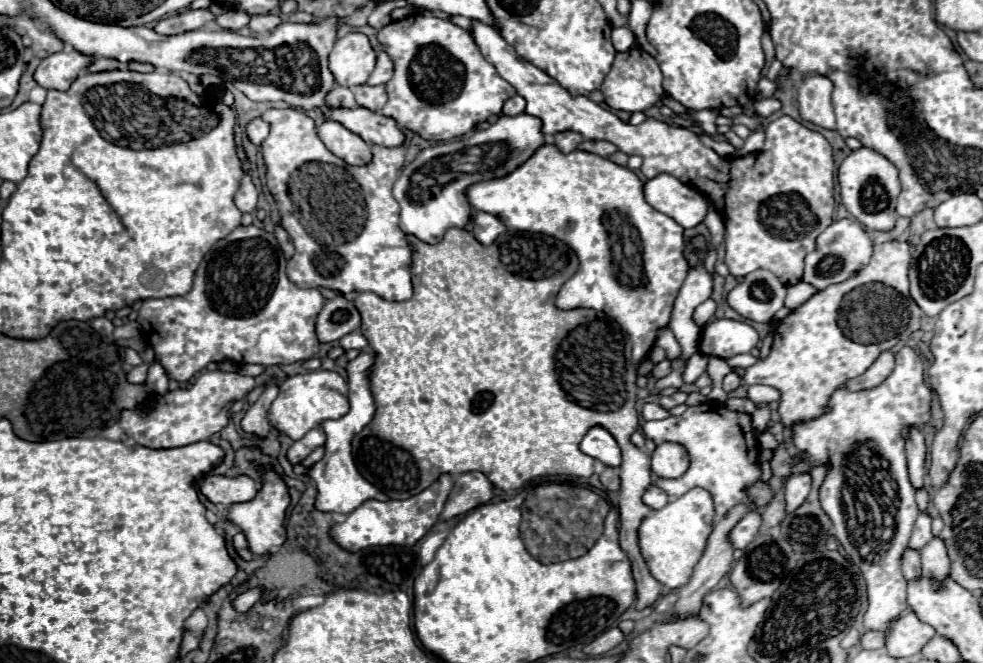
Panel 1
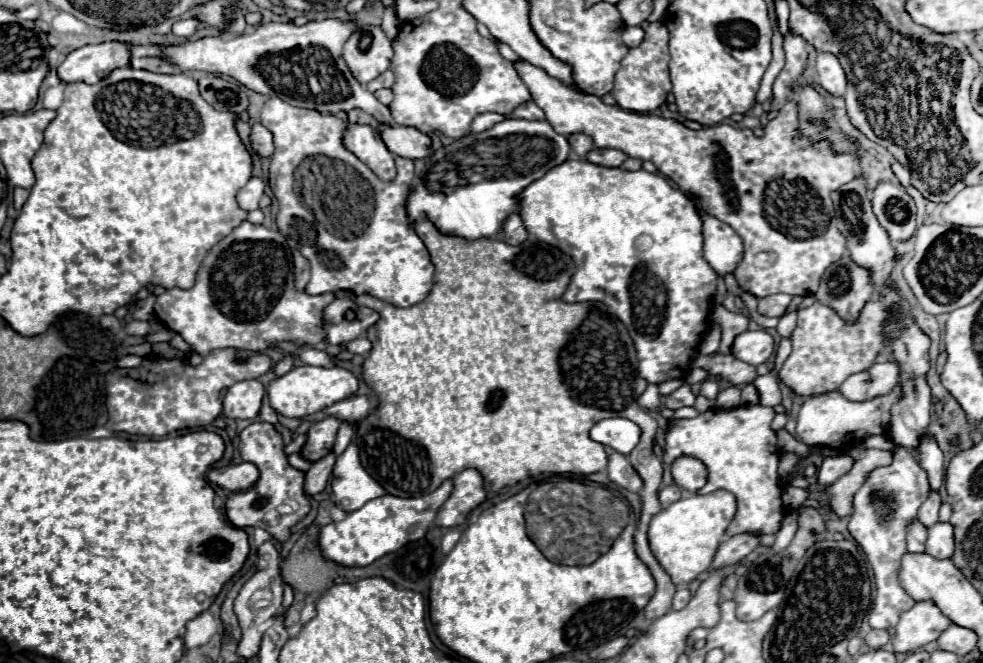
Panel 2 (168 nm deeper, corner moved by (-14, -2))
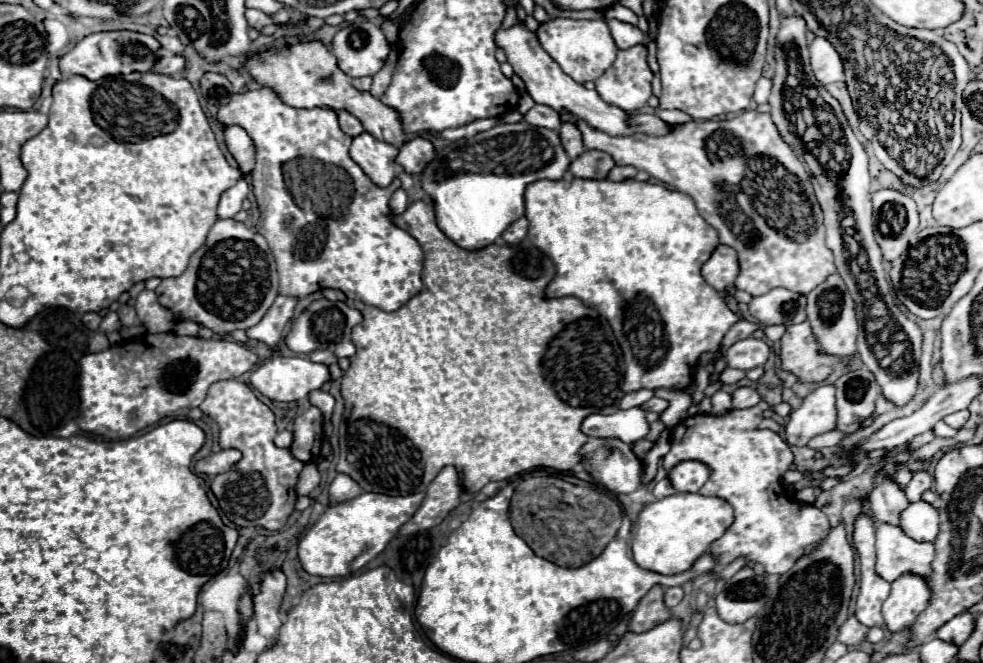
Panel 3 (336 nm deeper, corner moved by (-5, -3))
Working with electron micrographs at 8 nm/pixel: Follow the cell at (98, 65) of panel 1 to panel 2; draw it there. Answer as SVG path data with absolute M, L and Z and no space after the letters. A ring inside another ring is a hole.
M140 57L140 59L130 59L130 65L134 69L146 69L146 71L154 71L154 73L168 73L170 71L170 63L162 61L158 57Z

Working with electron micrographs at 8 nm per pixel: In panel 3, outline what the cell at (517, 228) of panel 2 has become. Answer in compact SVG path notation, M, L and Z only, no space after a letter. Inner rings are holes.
M519 218L517 222L513 222L505 232L503 232L503 240L507 244L519 244L525 236L527 236L527 218Z

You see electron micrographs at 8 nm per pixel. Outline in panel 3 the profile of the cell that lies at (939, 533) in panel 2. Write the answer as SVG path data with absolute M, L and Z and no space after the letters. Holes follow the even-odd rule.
M925 500L909 502L909 506L899 514L899 526L917 542L933 542L939 532L937 508Z

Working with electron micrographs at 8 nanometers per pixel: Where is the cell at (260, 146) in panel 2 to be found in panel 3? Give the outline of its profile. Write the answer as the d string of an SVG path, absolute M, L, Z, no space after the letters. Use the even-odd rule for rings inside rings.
M241 126L225 128L225 144L229 144L227 148L233 154L233 158L237 160L241 174L247 176L255 166L255 146L253 146L251 138L247 136L247 132ZM227 130L229 130L229 134L227 134Z

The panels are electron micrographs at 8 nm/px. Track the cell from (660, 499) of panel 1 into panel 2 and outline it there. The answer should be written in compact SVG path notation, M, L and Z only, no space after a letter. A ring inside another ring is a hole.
M670 485L670 487L664 487L664 489L660 489L660 493L658 493L658 499L660 499L662 507L668 507L668 505L672 505L674 501L678 501L678 499L680 499L680 487L676 487L676 485Z

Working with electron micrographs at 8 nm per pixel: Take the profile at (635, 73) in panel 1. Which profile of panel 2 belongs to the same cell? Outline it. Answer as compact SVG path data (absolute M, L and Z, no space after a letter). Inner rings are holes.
M650 23L644 41L628 51L628 55L622 59L620 71L614 77L614 87L610 93L616 99L616 103L626 111L636 111L636 113L652 113L660 105L664 105L668 93L672 91L668 63L670 63L668 29L662 23Z

